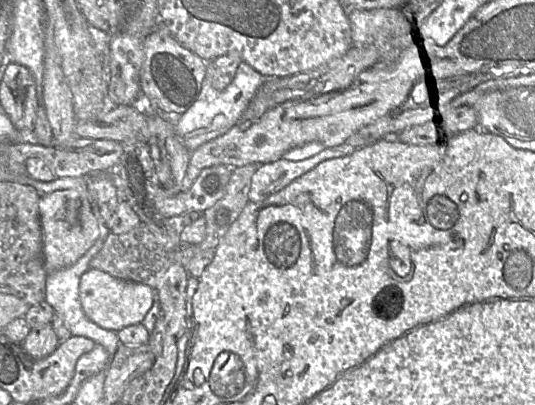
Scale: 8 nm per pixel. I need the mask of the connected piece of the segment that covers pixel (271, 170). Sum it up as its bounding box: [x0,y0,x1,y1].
[248,144,354,203]

